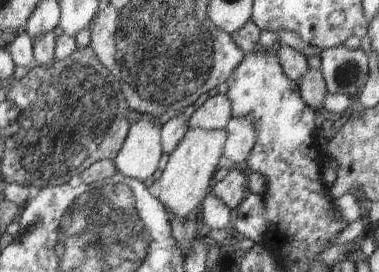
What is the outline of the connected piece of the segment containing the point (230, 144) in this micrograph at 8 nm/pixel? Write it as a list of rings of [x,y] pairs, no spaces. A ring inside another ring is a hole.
[[[232,116],[225,126],[227,134],[223,155],[236,164],[246,162],[257,141],[257,130],[250,117]]]

